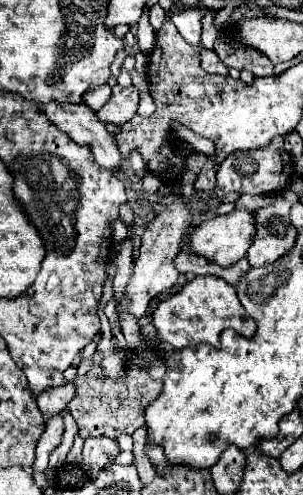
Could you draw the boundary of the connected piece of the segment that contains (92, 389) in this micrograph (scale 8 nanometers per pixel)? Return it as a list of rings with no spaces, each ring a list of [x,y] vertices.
[[[134,354],[128,358],[120,382],[114,382],[106,376],[100,376],[100,378],[78,376],[74,384],[76,384],[76,396],[74,400],[70,400],[68,410],[78,422],[82,438],[90,438],[90,436],[118,438],[122,434],[134,434],[134,430],[146,424],[146,418],[144,418],[146,406],[154,402],[162,392],[162,382],[152,380],[148,376],[144,362]]]

